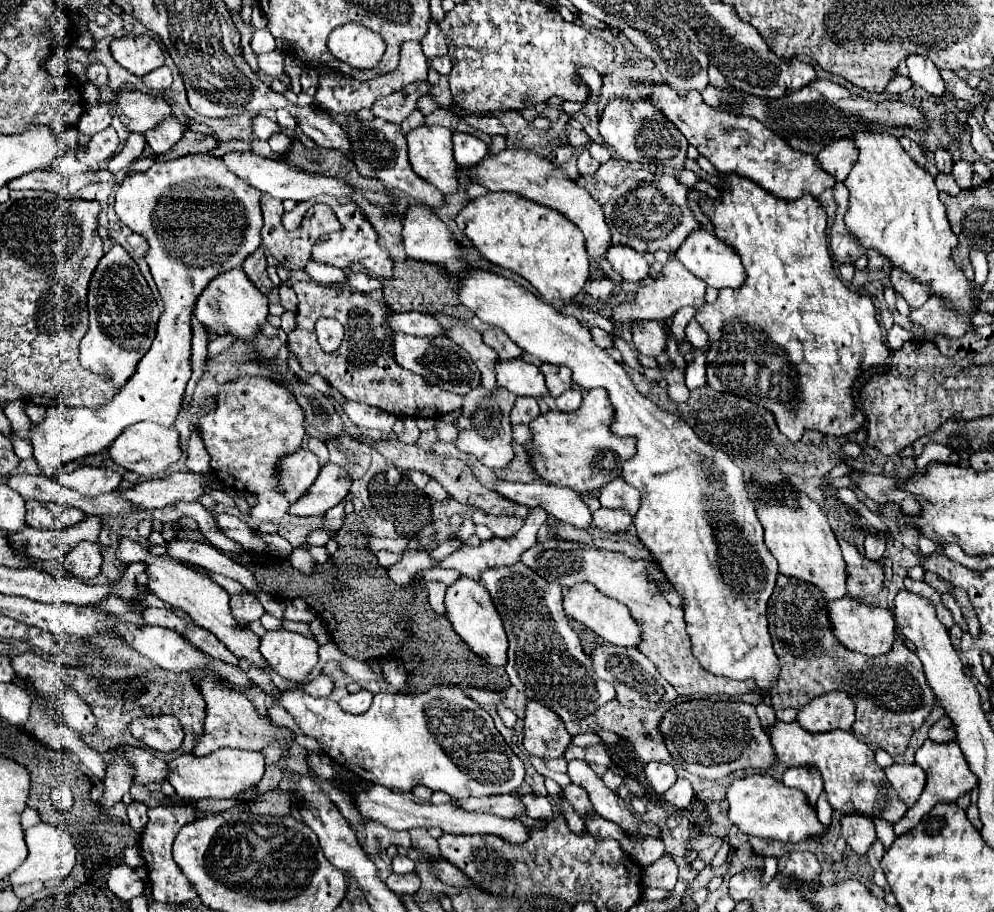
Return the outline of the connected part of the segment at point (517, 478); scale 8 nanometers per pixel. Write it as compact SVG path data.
M514 442L514 452L516 452L514 464L510 464L504 470L498 470L496 476L502 478L502 480L512 480L512 482L534 482L534 480L540 480L536 470L530 464L528 452L520 444L516 444L516 442Z

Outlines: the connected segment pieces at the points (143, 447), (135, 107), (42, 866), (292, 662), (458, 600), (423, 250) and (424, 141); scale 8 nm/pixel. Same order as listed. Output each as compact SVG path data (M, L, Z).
M138 422L134 426L126 428L126 432L122 432L118 436L118 440L114 440L114 446L108 448L108 456L118 466L132 470L144 478L162 476L168 470L168 466L178 462L182 456L180 432L174 426L166 428L166 426L158 426L158 424L150 424L150 422Z
M140 90L120 94L114 110L120 116L122 124L138 134L152 130L154 126L162 124L172 116L172 108L166 100L144 94Z
M36 824L32 828L28 828L24 832L26 836L26 844L28 844L28 858L24 860L24 864L20 864L12 874L10 874L10 882L12 886L20 886L20 884L26 884L26 882L34 882L34 880L40 880L40 882L46 882L46 880L52 880L52 878L66 878L70 874L70 870L74 868L76 864L76 848L72 844L72 838L66 830L62 828L54 828L50 824Z
M272 630L262 638L262 656L276 674L302 682L318 664L318 644L298 632Z
M462 576L456 584L448 586L446 614L448 614L448 620L452 622L454 630L458 632L458 636L470 646L470 650L474 654L478 654L482 660L486 660L492 666L506 664L506 650L508 650L506 632L504 632L502 620L492 604L492 600L490 600L490 594L486 592L486 588L480 582Z
M408 206L404 212L404 228L402 228L403 244L406 246L406 254L414 260L424 260L438 264L442 268L450 268L454 272L468 270L468 264L462 260L462 254L456 248L456 236L444 226L444 222L428 208L424 206Z
M422 124L406 134L408 158L414 172L440 192L456 190L458 170L452 156L452 130L444 126Z

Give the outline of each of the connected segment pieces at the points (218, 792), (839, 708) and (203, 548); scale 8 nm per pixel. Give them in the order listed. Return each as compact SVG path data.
M222 748L208 756L182 754L168 762L166 782L176 788L178 798L232 798L234 794L256 786L264 776L264 766L262 752Z
M830 692L810 700L798 712L798 724L808 732L830 732L830 730L848 730L852 732L854 724L854 704L846 692Z
M170 540L168 542L168 554L172 558L186 560L186 562L198 564L198 566L202 566L206 570L212 570L212 572L218 572L222 576L228 576L228 578L240 582L250 592L256 592L256 594L262 592L258 580L254 578L254 574L248 568L232 562L224 552L220 552L212 544L190 542L190 540L182 540L182 542Z

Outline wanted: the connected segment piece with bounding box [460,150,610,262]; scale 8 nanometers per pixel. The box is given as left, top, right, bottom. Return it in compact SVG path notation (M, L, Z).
M502 150L498 154L486 154L486 158L480 160L476 166L460 168L460 172L464 172L472 184L480 184L488 192L512 192L512 194L518 194L532 202L558 210L560 214L564 214L570 222L574 222L582 230L582 234L586 238L588 256L594 262L604 258L606 248L610 246L610 230L606 226L600 204L596 200L592 200L588 192L584 192L580 186L576 186L562 172L562 168L554 168L554 164L550 160L540 158L538 154L528 152L528 150Z

